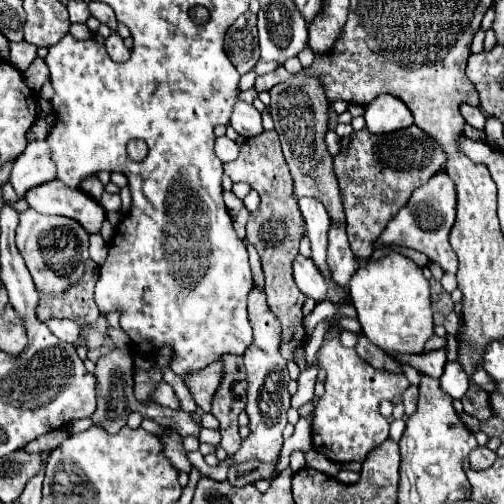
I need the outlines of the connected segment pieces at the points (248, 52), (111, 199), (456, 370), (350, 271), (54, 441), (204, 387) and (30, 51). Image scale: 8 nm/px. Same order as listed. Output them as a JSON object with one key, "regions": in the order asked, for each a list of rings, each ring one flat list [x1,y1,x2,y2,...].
{"regions":[[[247,11,225,34,225,52,239,74,247,74,259,60,257,16]],[[103,192,103,194,101,194,99,204,101,204,107,212,111,212,111,210,119,210,119,208,121,208,121,198,119,198,119,194,109,194,109,192]],[[447,362,443,376,439,380,441,388,453,398,463,398,465,392,469,390,469,376,459,362]],[[331,226,331,230,329,230,327,264,331,270,333,282,339,284,343,290,347,290,349,280,357,272,357,260,349,248,345,226]],[[51,430,51,432,39,436,37,440,33,440,31,444,27,444,25,450,27,452,35,452,35,454,49,452,49,450,55,450,57,444,61,444,67,436,69,436,69,430]],[[215,362,209,368,203,368,201,372,193,372,193,376,185,376,185,384,189,386,193,400,203,412,211,412,211,402,221,384,221,378,223,378,221,362]],[[25,40,11,44,11,62,17,66,17,70,25,72,35,58,37,58,37,46,33,46]]]}

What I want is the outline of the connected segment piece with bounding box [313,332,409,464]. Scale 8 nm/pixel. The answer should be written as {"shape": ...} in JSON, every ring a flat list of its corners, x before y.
{"shape":[[327,332,327,338,319,350,319,364,327,370,327,380,325,380,325,398,315,402,313,410,313,448,327,456,329,460,337,460,339,464,345,462,363,462,365,456,377,448,377,444,385,442,389,438,389,422,387,418,379,412,381,400,397,400,401,394,407,390,409,380,403,374,373,368,365,360,357,356,353,348,345,348,339,342,339,334]]}

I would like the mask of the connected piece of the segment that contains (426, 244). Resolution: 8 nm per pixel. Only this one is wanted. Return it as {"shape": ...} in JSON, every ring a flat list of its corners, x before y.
{"shape":[[439,170,435,176,429,178,427,184,419,186,405,208,399,210,399,214,387,224,383,234,379,236,379,242,383,244,399,244,413,248,417,252,423,252,431,262,441,264,445,272,455,274,457,272,457,256,449,244,449,230,455,222,457,212,457,190,453,180,447,176,445,170]]}

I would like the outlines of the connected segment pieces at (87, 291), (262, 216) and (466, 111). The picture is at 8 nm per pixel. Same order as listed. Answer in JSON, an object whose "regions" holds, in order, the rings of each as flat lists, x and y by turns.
{"regions":[[[89,258,85,262,85,274,77,284,71,284,57,296,39,292,37,318,41,322,47,322,51,318,71,318,79,324,93,324,99,318,99,308,93,298,97,276,99,266]],[[275,130,263,132,261,136,249,138,245,146,239,150,237,160,225,164,225,172,233,182,245,180,251,184,253,190,261,196,261,206,257,212,249,216,247,222,247,240,257,248,265,272,265,294,269,300,271,310,277,314,283,326,283,342,281,354,291,362,293,352,307,342,307,332,303,328,303,302,307,300,305,294,299,292,293,280,293,260,299,254,299,242,305,236,303,216,297,206,297,198,293,194,293,178,289,174,289,166,283,160,279,136]],[[463,104,463,106,461,106,461,114,463,114,465,122,469,122,473,128,483,130,483,126,485,126,485,114,483,114,479,108,469,106,469,104]]]}

